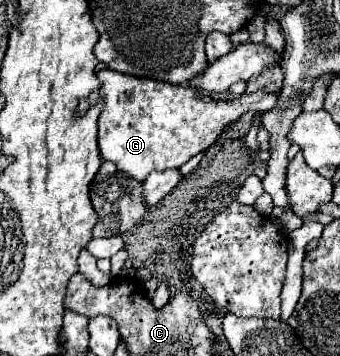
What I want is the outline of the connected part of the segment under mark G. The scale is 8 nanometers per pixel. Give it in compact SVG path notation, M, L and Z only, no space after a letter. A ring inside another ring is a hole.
M110 69L98 71L98 81L98 101L104 103L98 119L100 155L136 181L144 181L150 171L178 169L190 157L206 151L230 121L248 111L270 111L278 99L278 93L256 91L232 101L218 101L188 85L172 85Z

